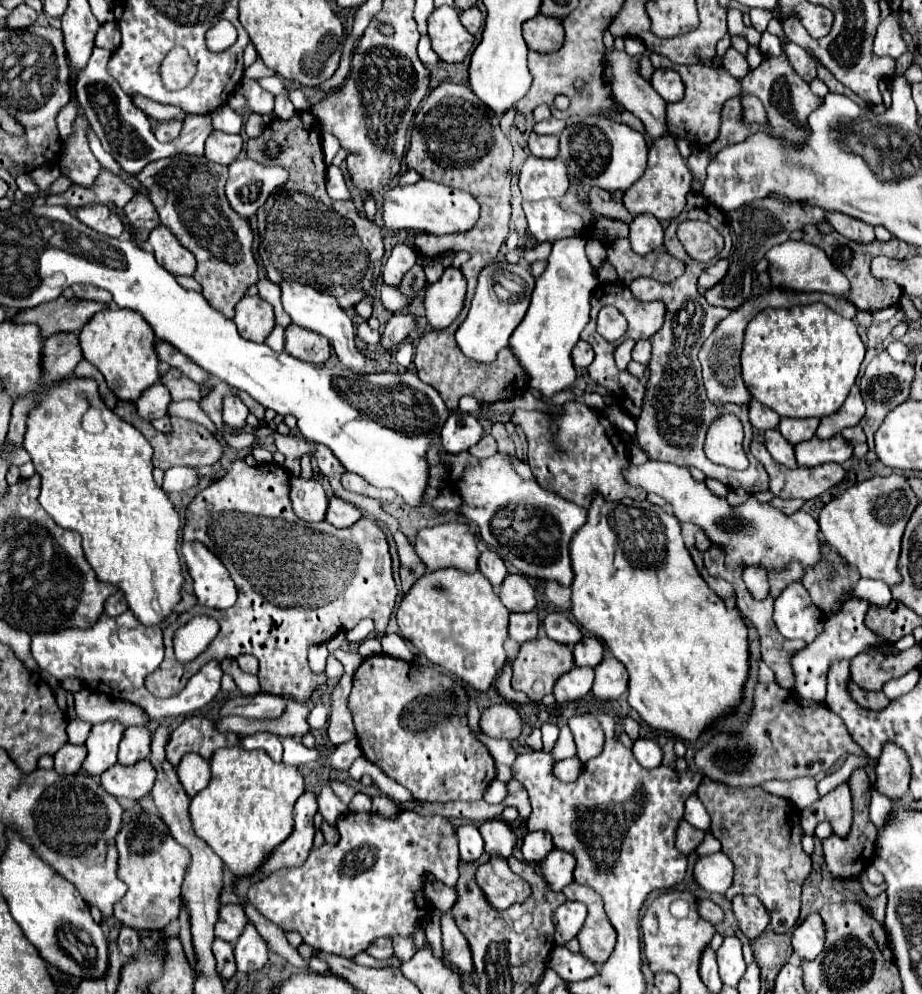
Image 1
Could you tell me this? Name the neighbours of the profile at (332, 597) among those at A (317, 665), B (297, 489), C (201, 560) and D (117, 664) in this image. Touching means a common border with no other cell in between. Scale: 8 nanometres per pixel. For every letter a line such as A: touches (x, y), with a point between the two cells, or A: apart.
A: touches (308, 660)
B: touches (293, 509)
C: touches (225, 568)
D: touches (160, 664)

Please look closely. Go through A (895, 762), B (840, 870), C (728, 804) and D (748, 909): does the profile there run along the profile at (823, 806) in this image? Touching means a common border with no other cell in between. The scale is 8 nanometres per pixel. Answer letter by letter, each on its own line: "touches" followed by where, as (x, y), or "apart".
A: apart
B: touches (852, 813)
C: touches (800, 822)
D: apart

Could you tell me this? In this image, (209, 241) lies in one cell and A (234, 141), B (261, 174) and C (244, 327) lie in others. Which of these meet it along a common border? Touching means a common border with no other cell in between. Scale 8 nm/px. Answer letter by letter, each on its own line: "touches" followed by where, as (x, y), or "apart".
A: touches (215, 162)
B: touches (227, 199)
C: touches (236, 304)

